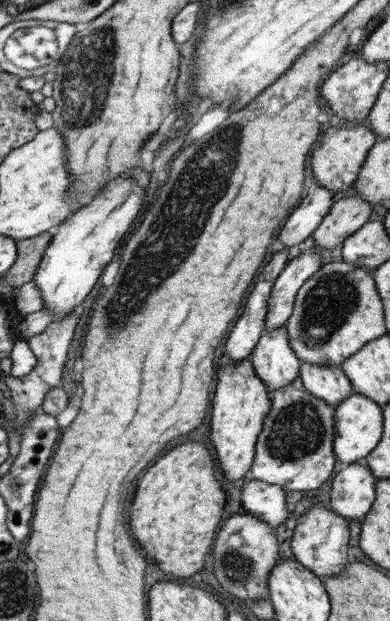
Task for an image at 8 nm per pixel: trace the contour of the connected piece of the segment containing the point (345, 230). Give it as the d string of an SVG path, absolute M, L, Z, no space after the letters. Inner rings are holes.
M355 196L338 199L311 237L316 247L326 252L359 230L369 219L373 206Z

